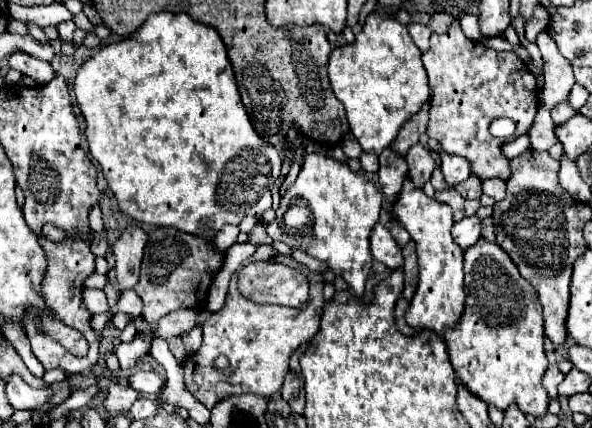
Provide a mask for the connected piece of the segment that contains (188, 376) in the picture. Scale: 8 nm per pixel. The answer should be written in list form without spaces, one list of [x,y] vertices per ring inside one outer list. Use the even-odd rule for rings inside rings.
[[[305,264],[301,270],[309,276],[309,302],[299,308],[283,308],[275,304],[255,304],[241,296],[238,290],[238,273],[235,272],[229,283],[225,304],[219,312],[201,326],[203,344],[199,352],[183,362],[185,386],[187,390],[207,408],[213,408],[221,398],[231,394],[259,394],[275,396],[281,392],[283,378],[289,372],[289,358],[293,350],[309,342],[319,330],[319,320],[323,314],[323,276],[321,272],[311,272]],[[225,354],[229,358],[229,368],[223,372],[213,370],[213,360]]]

